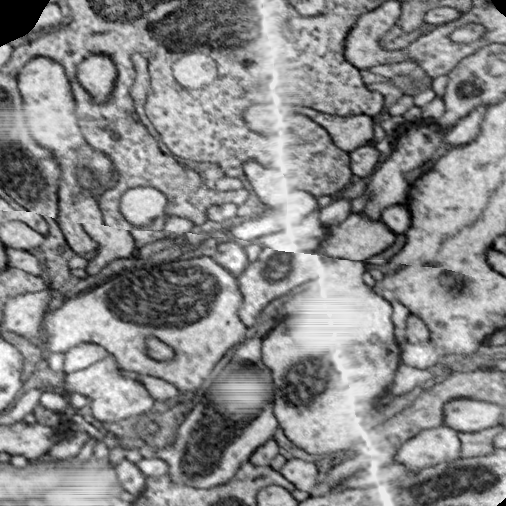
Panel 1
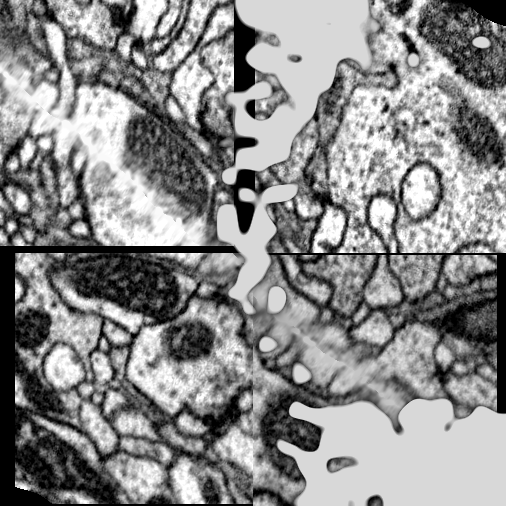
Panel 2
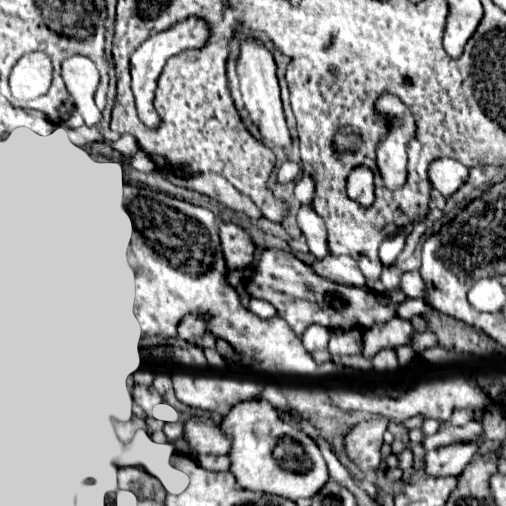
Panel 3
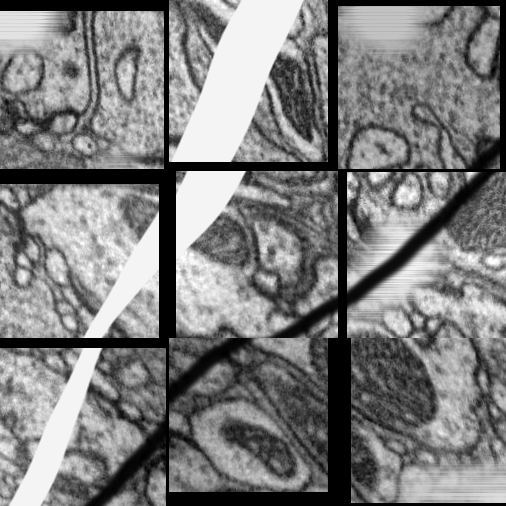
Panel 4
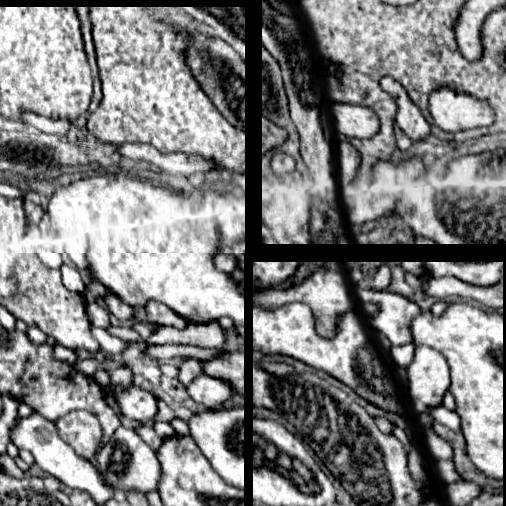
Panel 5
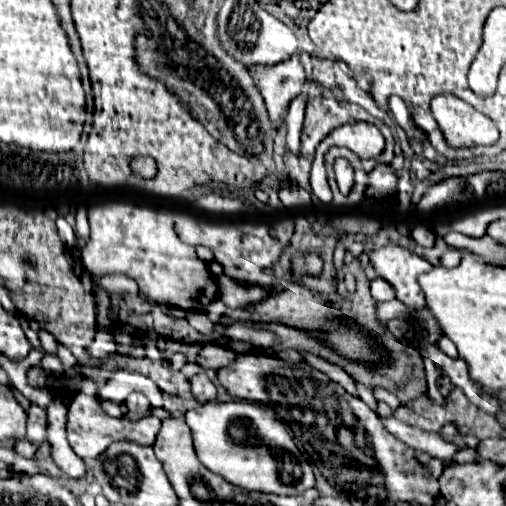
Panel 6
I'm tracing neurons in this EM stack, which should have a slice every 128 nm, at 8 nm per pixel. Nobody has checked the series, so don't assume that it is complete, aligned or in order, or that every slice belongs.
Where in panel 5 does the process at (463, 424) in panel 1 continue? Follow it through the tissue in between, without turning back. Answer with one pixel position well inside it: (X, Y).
(210, 428)

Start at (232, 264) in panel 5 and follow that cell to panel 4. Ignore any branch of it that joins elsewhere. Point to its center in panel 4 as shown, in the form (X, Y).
(268, 283)

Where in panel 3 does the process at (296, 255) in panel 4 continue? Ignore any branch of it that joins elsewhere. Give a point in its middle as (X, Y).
(238, 248)

